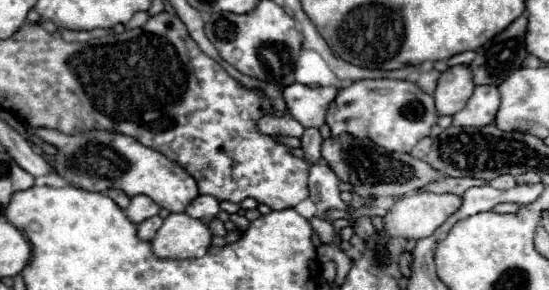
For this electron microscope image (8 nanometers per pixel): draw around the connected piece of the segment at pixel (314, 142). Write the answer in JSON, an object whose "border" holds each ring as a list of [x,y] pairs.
{"border":[[[308,128],[302,136],[302,150],[304,150],[304,160],[310,166],[320,160],[320,144],[322,144],[320,132],[316,128]]]}

